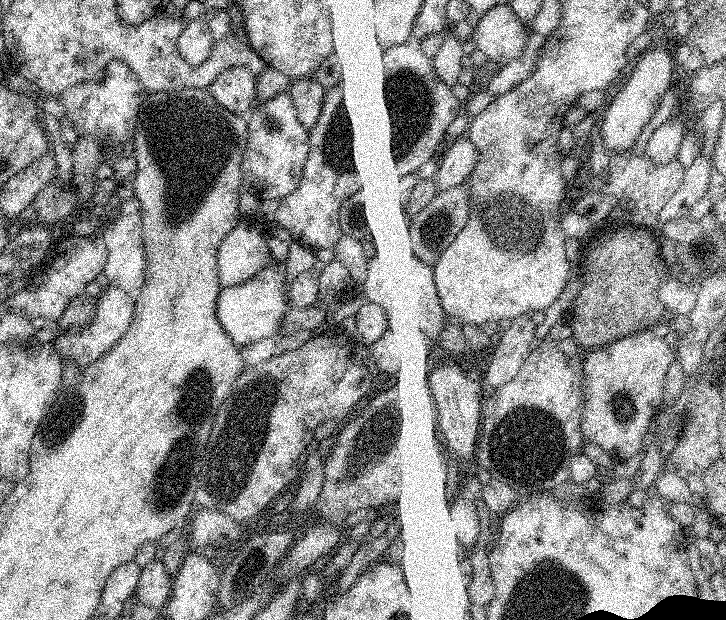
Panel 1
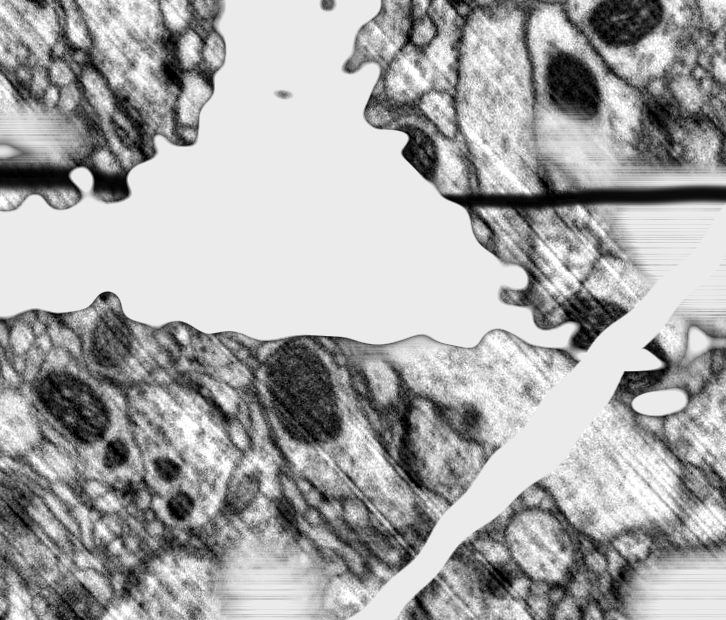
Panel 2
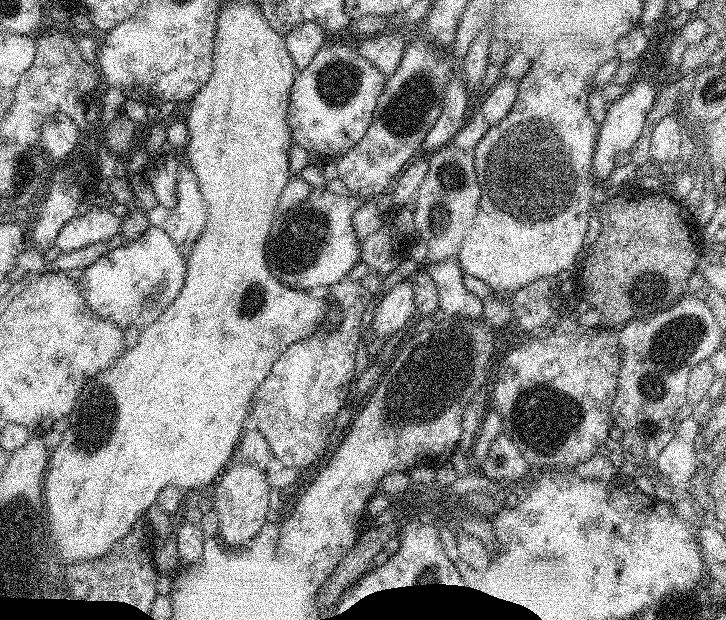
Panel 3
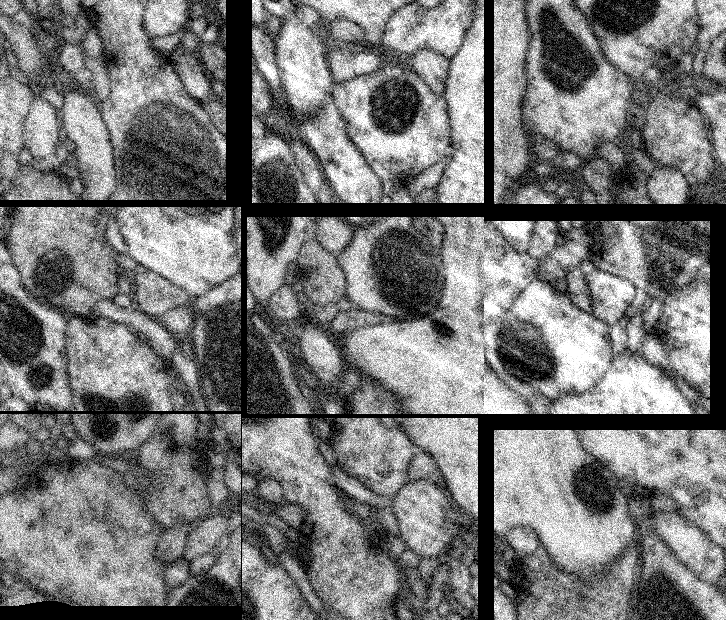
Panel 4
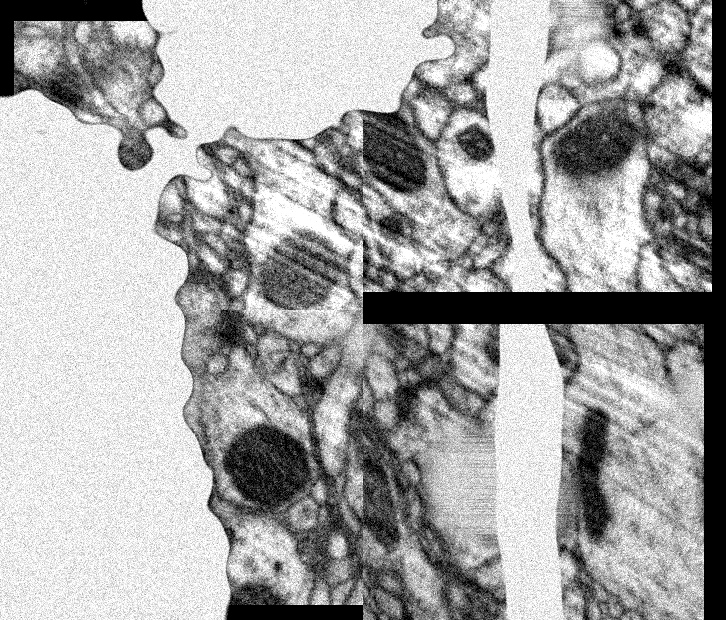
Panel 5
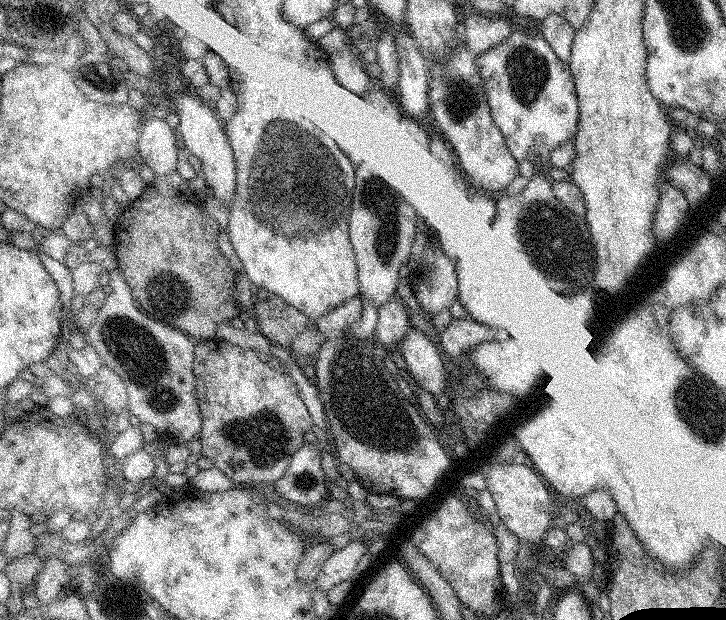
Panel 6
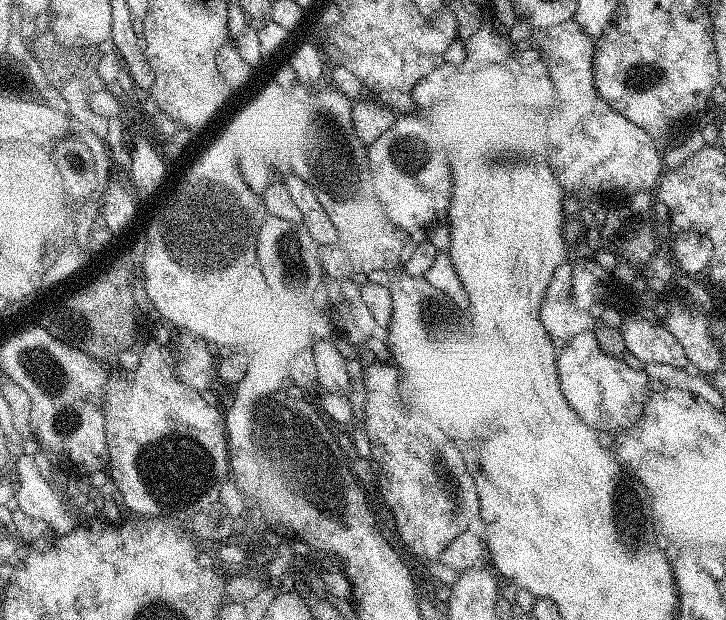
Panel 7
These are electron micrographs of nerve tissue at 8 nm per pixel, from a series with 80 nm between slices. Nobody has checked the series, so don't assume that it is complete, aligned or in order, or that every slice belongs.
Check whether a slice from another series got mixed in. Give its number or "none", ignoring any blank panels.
none

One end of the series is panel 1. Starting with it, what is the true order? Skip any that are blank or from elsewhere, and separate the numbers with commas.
1, 5, 7, 3, 6, 4, 2

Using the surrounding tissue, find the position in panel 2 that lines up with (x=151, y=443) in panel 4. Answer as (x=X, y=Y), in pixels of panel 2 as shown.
(x=235, y=509)

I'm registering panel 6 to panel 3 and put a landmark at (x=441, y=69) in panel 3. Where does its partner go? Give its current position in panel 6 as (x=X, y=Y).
(x=427, y=47)

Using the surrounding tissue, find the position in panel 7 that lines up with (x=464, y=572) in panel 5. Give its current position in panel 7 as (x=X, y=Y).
(x=424, y=558)

